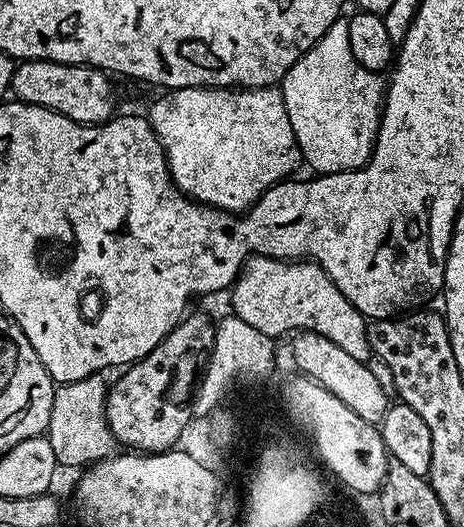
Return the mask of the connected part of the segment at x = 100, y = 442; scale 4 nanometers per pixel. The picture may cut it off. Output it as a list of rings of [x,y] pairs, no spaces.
[[[94,373],[86,379],[55,387],[46,437],[59,467],[84,468],[117,453],[117,440],[107,424],[106,396],[109,387],[104,379],[101,373]]]

